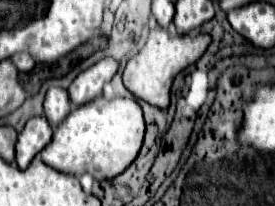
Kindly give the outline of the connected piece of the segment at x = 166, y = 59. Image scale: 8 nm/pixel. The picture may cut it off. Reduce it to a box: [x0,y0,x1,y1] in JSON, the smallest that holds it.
[122,27,210,109]

